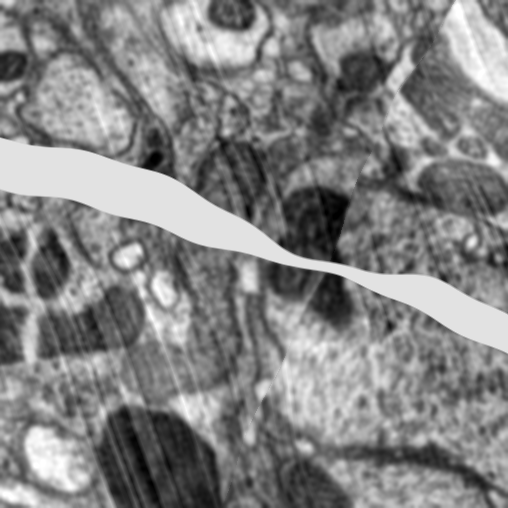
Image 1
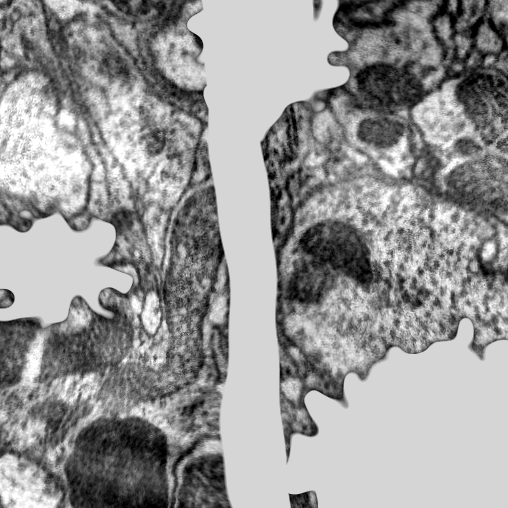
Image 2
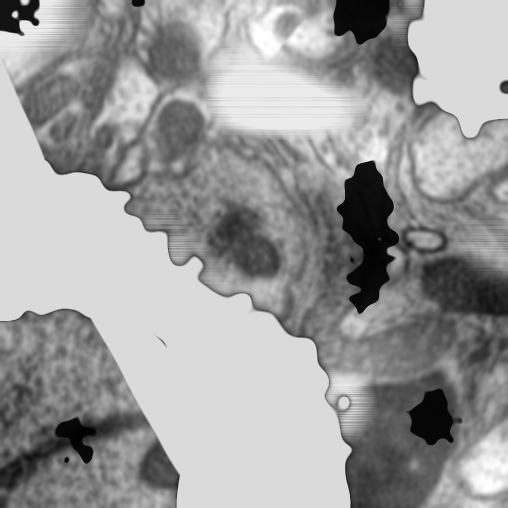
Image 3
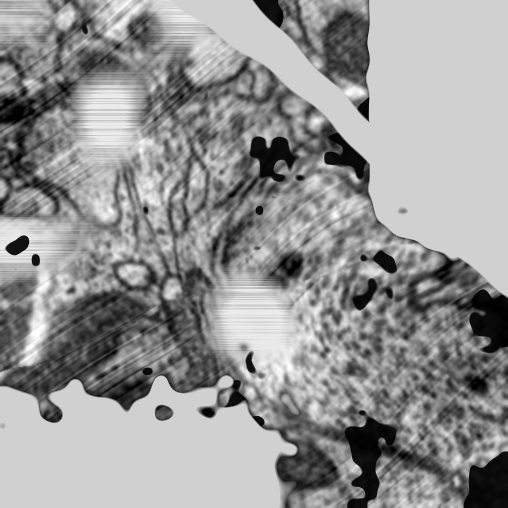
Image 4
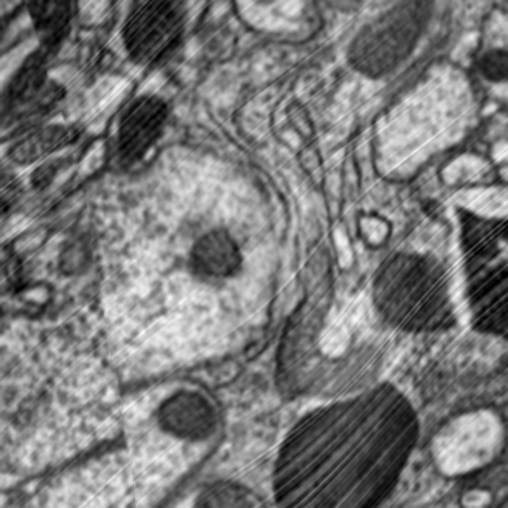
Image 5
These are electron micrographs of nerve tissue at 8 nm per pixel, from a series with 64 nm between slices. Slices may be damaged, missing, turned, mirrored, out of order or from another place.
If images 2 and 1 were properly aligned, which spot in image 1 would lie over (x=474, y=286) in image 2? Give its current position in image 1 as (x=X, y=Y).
(x=456, y=275)

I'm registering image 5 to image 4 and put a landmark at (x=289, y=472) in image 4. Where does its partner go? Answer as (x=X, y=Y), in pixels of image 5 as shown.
(x=199, y=424)

